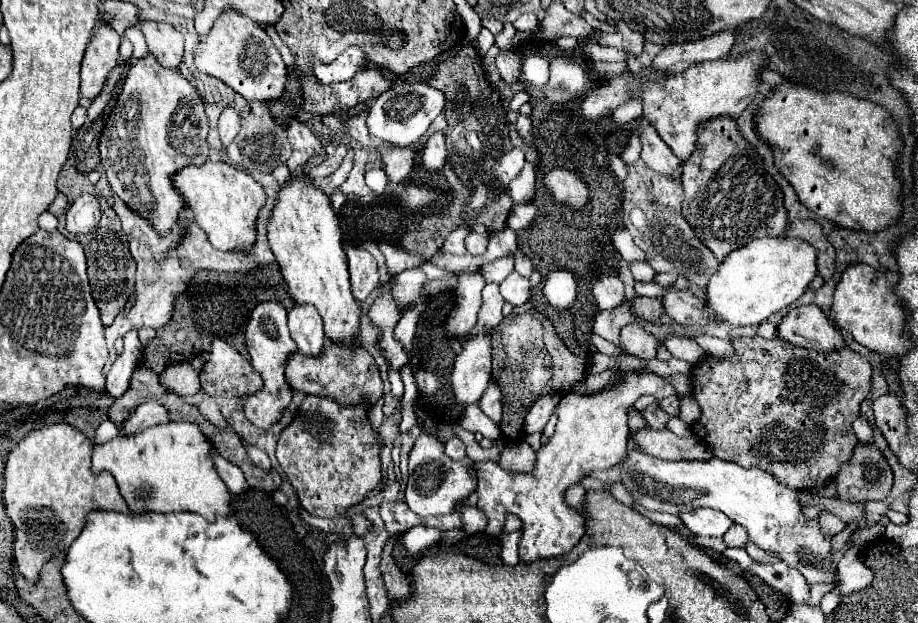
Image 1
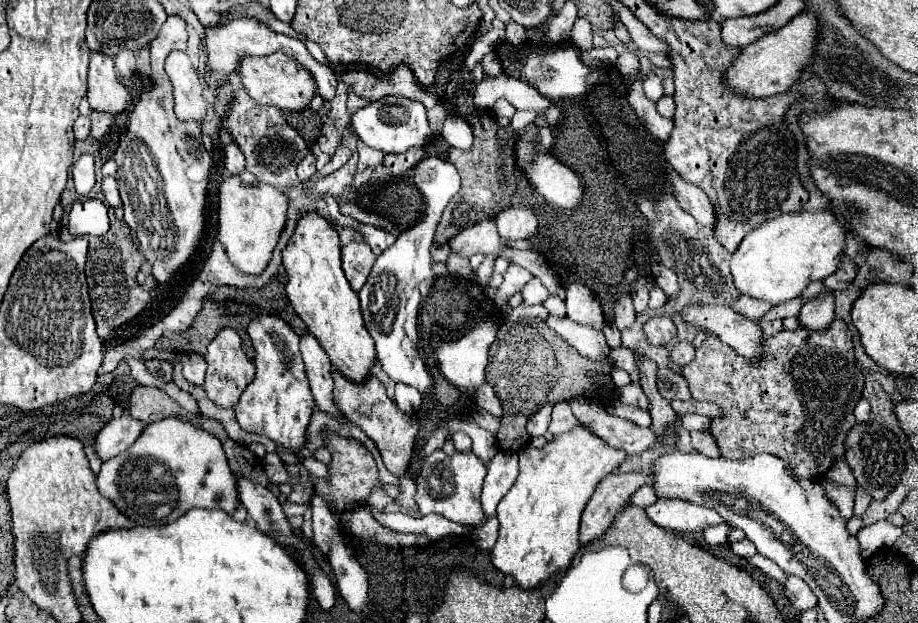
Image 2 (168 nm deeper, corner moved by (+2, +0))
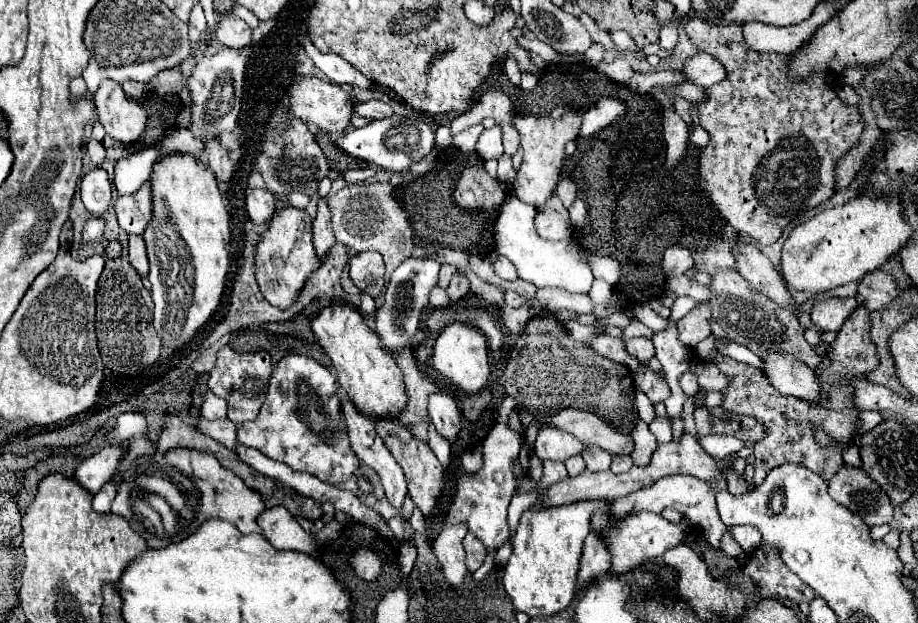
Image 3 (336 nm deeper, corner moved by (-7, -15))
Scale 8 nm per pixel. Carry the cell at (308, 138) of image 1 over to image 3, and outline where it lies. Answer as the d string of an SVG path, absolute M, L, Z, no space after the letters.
M326 199L318 201L318 217L312 223L314 229L314 247L316 247L316 255L320 261L326 259L326 255L330 253L330 249L334 247L336 239L332 233L332 225L330 225L330 211L326 205Z

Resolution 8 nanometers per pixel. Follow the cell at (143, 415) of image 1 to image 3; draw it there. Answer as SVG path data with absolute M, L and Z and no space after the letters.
M120 445L120 447L104 447L96 455L84 459L76 467L76 471L72 473L72 479L80 481L80 485L86 491L98 493L98 489L102 489L102 485L110 481L112 473L116 471L116 465L124 457L124 453L126 453L124 445Z

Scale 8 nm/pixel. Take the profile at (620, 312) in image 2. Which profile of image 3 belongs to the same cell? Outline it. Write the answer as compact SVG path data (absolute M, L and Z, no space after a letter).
M636 337L636 339L628 339L626 341L626 351L640 359L640 363L648 363L654 355L656 355L656 349L654 349L654 343L650 339L644 339L644 337Z

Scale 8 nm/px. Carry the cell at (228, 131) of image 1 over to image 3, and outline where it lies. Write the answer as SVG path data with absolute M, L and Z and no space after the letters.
M252 189L246 195L246 211L254 223L268 223L276 211L276 199L266 189Z

